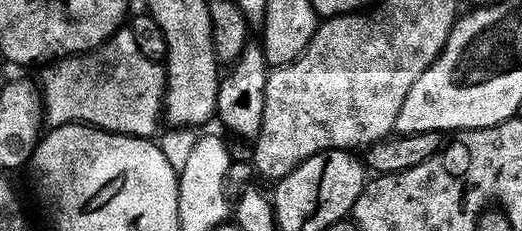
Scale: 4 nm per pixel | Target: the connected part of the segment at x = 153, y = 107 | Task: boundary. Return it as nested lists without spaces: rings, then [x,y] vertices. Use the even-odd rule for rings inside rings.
[[[119,27],[111,37],[108,44],[109,60],[105,68],[96,59],[84,56],[63,57],[53,65],[55,68],[46,80],[46,88],[44,84],[42,90],[49,125],[57,126],[80,119],[91,126],[126,126],[122,124],[152,120],[157,114],[159,116],[165,95],[165,67],[140,52],[136,44],[135,31],[126,27]]]

